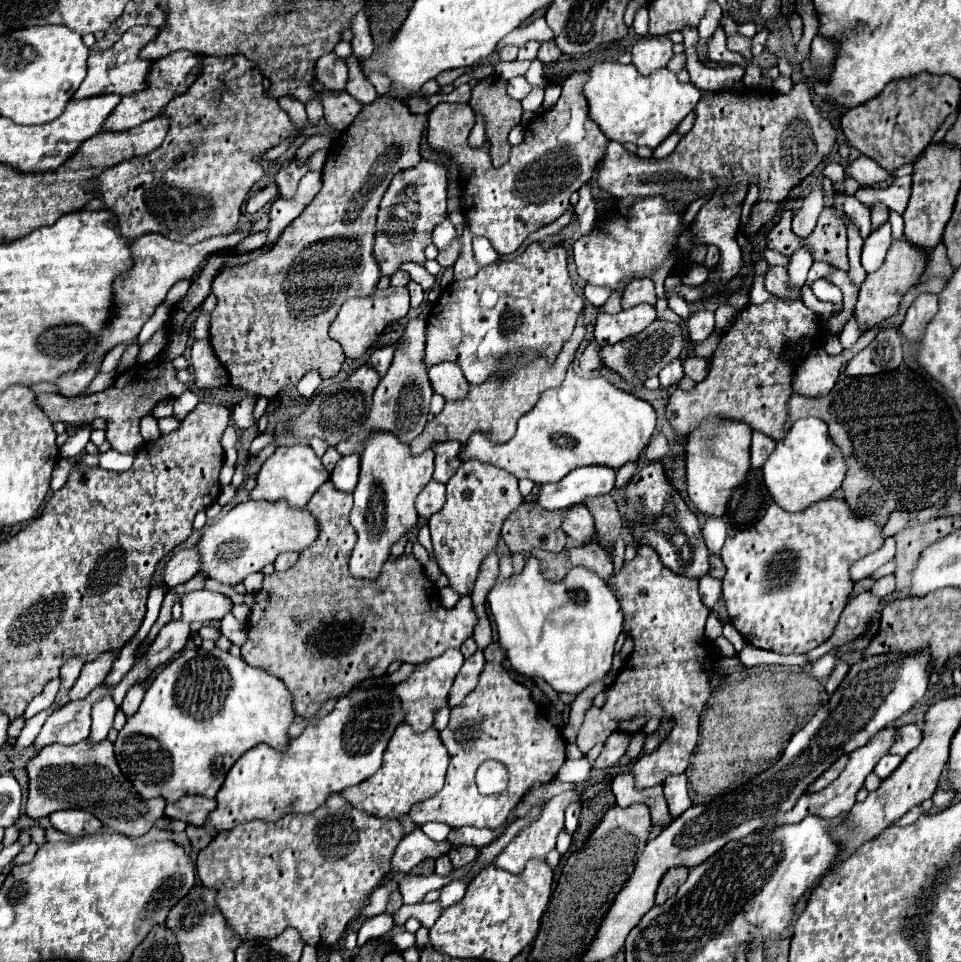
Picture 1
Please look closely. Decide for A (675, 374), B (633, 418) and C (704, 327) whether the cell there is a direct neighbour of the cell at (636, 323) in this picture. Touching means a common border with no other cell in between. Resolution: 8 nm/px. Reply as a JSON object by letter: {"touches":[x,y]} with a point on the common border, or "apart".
{"A":"apart","B":"apart","C":"apart"}

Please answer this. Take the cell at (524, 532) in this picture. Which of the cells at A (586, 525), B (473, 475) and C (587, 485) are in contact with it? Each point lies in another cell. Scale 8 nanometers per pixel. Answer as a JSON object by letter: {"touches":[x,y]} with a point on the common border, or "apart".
{"A":{"touches":[562,526]},"B":{"touches":[508,516]},"C":{"touches":[547,509]}}

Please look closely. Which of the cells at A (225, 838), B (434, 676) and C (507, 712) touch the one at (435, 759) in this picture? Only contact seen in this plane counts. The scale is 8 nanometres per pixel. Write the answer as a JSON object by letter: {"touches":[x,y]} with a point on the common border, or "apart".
{"A":{"touches":[364,810]},"B":{"touches":[415,731]},"C":{"touches":[444,774]}}

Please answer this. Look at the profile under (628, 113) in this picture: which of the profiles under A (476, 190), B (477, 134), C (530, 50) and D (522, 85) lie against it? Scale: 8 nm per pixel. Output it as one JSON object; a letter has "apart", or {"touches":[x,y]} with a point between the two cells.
{"A":{"touches":[588,108]},"B":"apart","C":"apart","D":"apart"}

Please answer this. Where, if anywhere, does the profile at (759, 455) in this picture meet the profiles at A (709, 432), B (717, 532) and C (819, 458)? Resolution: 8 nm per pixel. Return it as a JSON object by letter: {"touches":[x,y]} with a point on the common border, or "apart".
{"A":{"touches":[749,450]},"B":"apart","C":{"touches":[769,455]}}

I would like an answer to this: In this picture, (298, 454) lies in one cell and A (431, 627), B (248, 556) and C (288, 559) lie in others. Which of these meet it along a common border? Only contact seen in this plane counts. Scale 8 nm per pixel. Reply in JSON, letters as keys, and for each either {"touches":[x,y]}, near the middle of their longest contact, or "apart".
{"A":{"touches":[316,491]},"B":{"touches":[278,500]},"C":"apart"}

